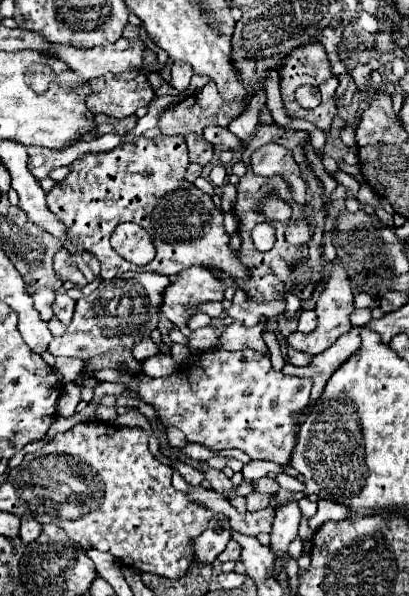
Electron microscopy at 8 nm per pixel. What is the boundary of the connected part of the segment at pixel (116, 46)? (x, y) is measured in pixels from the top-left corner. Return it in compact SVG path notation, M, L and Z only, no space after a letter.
M119 39L93 49L77 49L61 43L51 43L49 57L67 63L67 67L81 79L93 79L105 73L121 73L139 69L143 65L143 43Z

